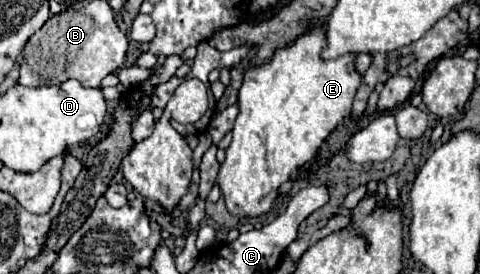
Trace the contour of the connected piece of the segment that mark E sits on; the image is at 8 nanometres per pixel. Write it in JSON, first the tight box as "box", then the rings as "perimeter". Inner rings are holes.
{"box":[217,20,363,216],"perimeter":[[[309,20],[309,32],[303,32],[287,44],[285,48],[277,48],[275,54],[265,60],[261,66],[249,68],[243,74],[243,84],[239,88],[239,114],[235,126],[231,130],[233,140],[229,144],[227,158],[221,164],[217,184],[227,202],[227,210],[235,216],[261,216],[269,212],[277,200],[277,190],[283,182],[289,180],[291,172],[305,162],[313,160],[317,148],[325,142],[325,138],[335,130],[339,122],[343,122],[351,114],[353,98],[357,88],[361,86],[363,76],[355,70],[357,54],[345,54],[337,60],[323,60],[321,52],[325,50],[325,24],[317,20]]]}

